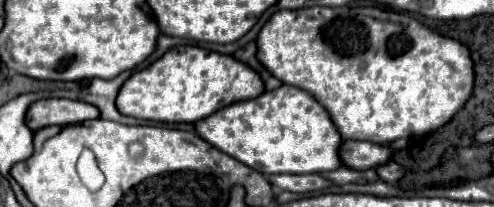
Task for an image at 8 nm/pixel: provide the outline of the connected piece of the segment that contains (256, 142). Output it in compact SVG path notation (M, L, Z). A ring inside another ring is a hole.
M282 84L276 90L266 90L256 98L226 106L194 126L202 140L262 176L276 172L314 174L340 168L338 146L342 138L328 112L308 92L288 84Z

